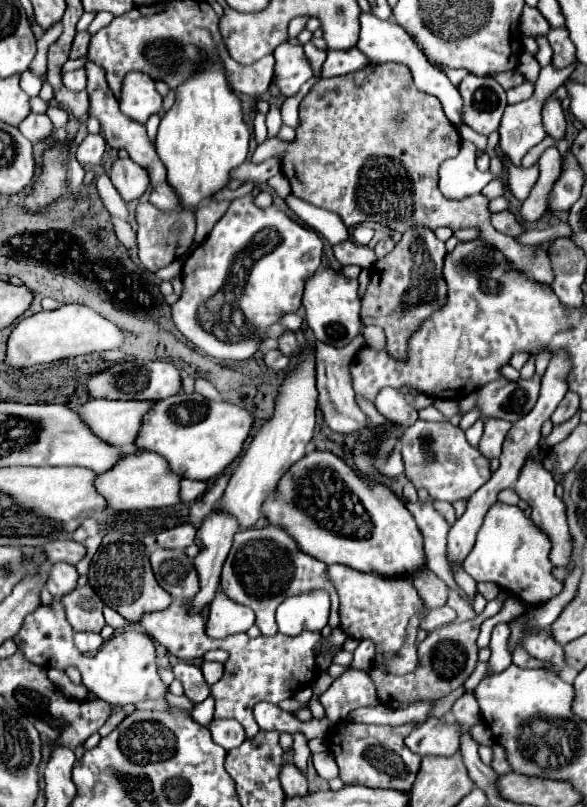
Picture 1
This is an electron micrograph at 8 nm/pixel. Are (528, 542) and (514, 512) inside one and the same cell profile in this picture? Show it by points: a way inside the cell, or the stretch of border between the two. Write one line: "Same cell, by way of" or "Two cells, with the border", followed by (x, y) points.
Same cell, by way of (521, 527)

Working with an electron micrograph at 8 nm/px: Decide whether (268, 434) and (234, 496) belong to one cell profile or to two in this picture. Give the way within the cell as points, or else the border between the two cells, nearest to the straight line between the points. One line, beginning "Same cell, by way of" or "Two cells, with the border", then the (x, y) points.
Same cell, by way of (254, 466)

